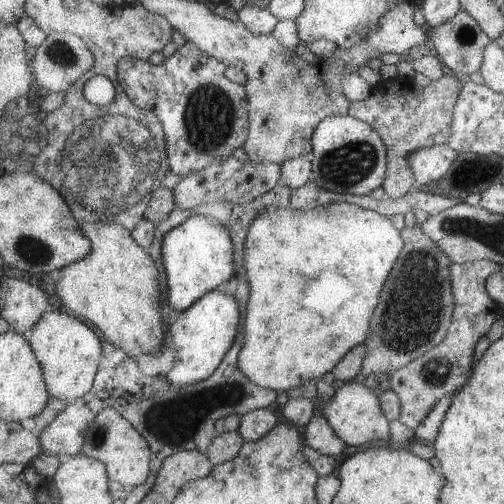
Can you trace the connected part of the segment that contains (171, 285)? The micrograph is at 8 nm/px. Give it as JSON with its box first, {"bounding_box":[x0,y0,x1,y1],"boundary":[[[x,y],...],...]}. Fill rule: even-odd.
{"bounding_box":[161,215,235,318],"boundary":[[[193,215],[165,235],[161,254],[173,318],[233,276],[235,251],[232,232],[225,225],[212,223],[205,215]]]}

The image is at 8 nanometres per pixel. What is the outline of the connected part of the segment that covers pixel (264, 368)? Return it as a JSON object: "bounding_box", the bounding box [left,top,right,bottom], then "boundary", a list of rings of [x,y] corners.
{"bounding_box":[239,202,404,393],"boundary":[[[340,202],[340,203],[329,203],[328,205],[321,205],[315,207],[314,209],[309,210],[293,210],[292,208],[285,207],[271,207],[266,211],[263,211],[251,225],[247,240],[246,240],[246,251],[244,252],[246,264],[246,269],[249,278],[249,282],[251,282],[251,298],[249,298],[249,310],[244,314],[247,314],[247,318],[245,318],[245,336],[247,336],[247,342],[244,343],[242,351],[240,352],[239,357],[239,366],[242,368],[242,371],[255,383],[259,386],[270,388],[276,390],[278,393],[282,391],[289,390],[289,388],[293,387],[301,387],[311,380],[318,381],[328,373],[331,373],[332,370],[338,366],[339,361],[343,360],[343,357],[354,347],[360,345],[361,343],[365,343],[367,337],[371,332],[371,319],[374,315],[375,309],[378,307],[377,302],[379,302],[379,294],[381,294],[381,290],[383,290],[383,286],[385,286],[385,282],[387,282],[387,276],[391,274],[391,270],[393,270],[395,263],[398,262],[399,255],[402,254],[402,250],[404,247],[404,240],[402,231],[397,230],[395,228],[395,224],[393,224],[393,220],[388,216],[383,216],[380,212],[361,208],[358,204],[348,203],[348,202]]]}

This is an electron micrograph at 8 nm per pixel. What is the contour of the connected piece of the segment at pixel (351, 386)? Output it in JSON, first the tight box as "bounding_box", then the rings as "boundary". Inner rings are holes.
{"bounding_box":[315,381,392,446],"boundary":[[[347,381],[338,388],[331,400],[321,402],[315,399],[316,411],[322,412],[338,432],[338,435],[349,446],[361,446],[373,440],[387,442],[392,438],[390,420],[380,403],[379,394],[370,389],[364,382]]]}

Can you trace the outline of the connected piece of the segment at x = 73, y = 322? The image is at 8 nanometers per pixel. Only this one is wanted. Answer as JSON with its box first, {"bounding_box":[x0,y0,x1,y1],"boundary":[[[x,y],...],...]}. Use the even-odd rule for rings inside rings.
{"bounding_box":[29,309,103,403],"boundary":[[[50,309],[31,330],[29,340],[42,364],[51,398],[57,397],[73,403],[94,387],[96,376],[101,370],[103,352],[99,336],[85,324],[67,310]]]}

